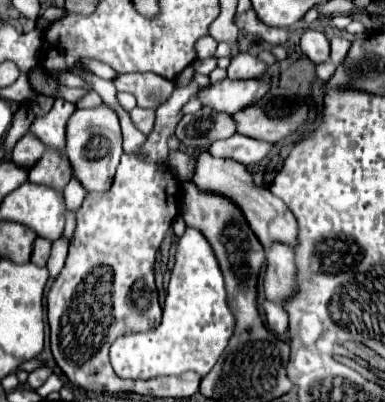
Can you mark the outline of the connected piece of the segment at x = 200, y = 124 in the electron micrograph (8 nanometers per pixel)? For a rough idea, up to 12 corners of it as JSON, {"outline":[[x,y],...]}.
{"outline":[[209,106],[187,114],[175,136],[183,146],[209,150],[235,134],[231,114]]}

